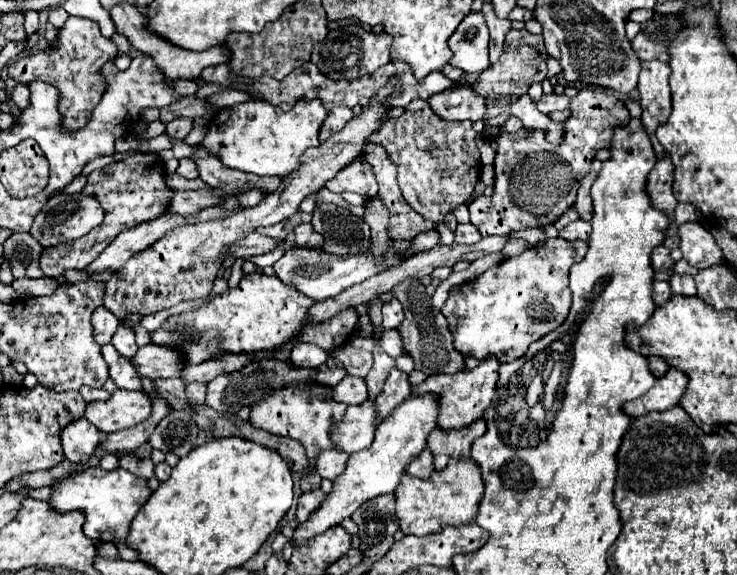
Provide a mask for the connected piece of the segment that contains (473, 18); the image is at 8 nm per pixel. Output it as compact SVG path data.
M470 12L448 40L448 46L454 52L450 64L464 72L484 72L490 66L488 40L490 32L482 12Z

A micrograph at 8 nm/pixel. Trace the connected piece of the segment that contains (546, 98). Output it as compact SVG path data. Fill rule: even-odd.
M542 94L540 102L538 102L538 110L542 114L548 114L548 112L554 112L554 110L566 110L570 106L570 98L566 94Z

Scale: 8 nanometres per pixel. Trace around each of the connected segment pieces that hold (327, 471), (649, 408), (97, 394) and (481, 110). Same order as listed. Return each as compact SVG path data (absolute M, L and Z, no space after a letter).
M324 450L324 452L320 452L320 456L316 460L316 472L322 478L334 480L336 476L340 476L344 472L346 462L348 462L346 452L342 452L342 450Z
M670 368L662 378L656 380L654 388L648 394L624 404L622 408L628 416L634 416L634 418L644 416L648 412L670 410L680 404L680 398L684 396L686 386L688 386L688 376L678 368Z
M80 388L80 394L86 402L94 402L94 400L108 400L110 392L106 392L104 388Z
M448 88L448 92L440 92L432 96L430 106L444 120L484 120L486 118L486 98L478 96L472 88Z

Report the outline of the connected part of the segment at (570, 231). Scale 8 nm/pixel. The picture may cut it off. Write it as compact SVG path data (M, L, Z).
M576 220L572 224L568 224L564 230L560 230L560 236L562 238L568 238L568 240L588 240L590 236L590 224L588 222L582 222L582 220Z

